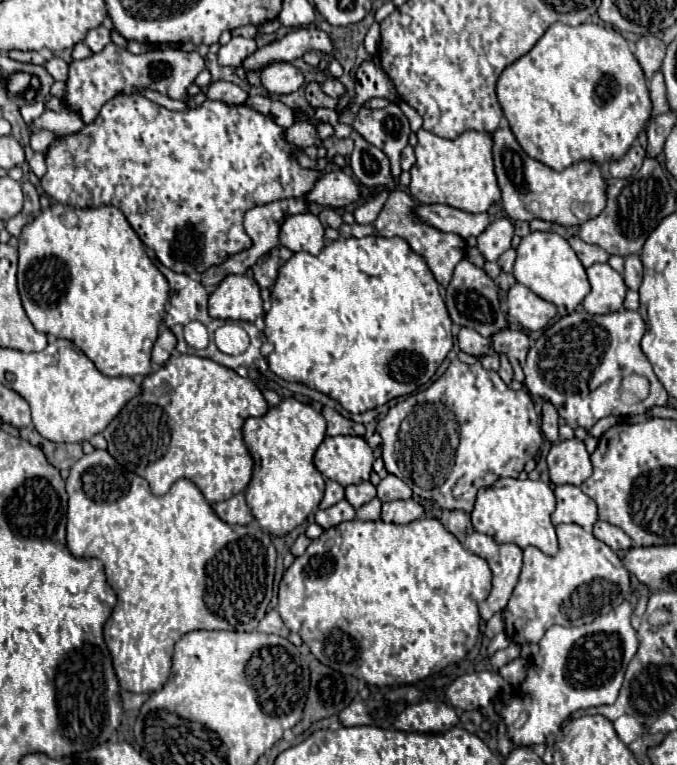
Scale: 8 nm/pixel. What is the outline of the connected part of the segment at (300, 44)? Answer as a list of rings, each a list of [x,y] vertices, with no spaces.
[[[315,26],[291,30],[285,38],[275,40],[271,44],[263,46],[261,50],[257,50],[253,56],[249,56],[249,60],[243,62],[243,66],[245,66],[245,70],[253,68],[253,70],[259,72],[265,64],[271,64],[271,62],[291,62],[295,58],[301,58],[309,50],[319,50],[319,52],[331,56],[333,77],[341,78],[343,68],[333,58],[333,40],[331,40],[331,36],[325,30],[315,28]]]

